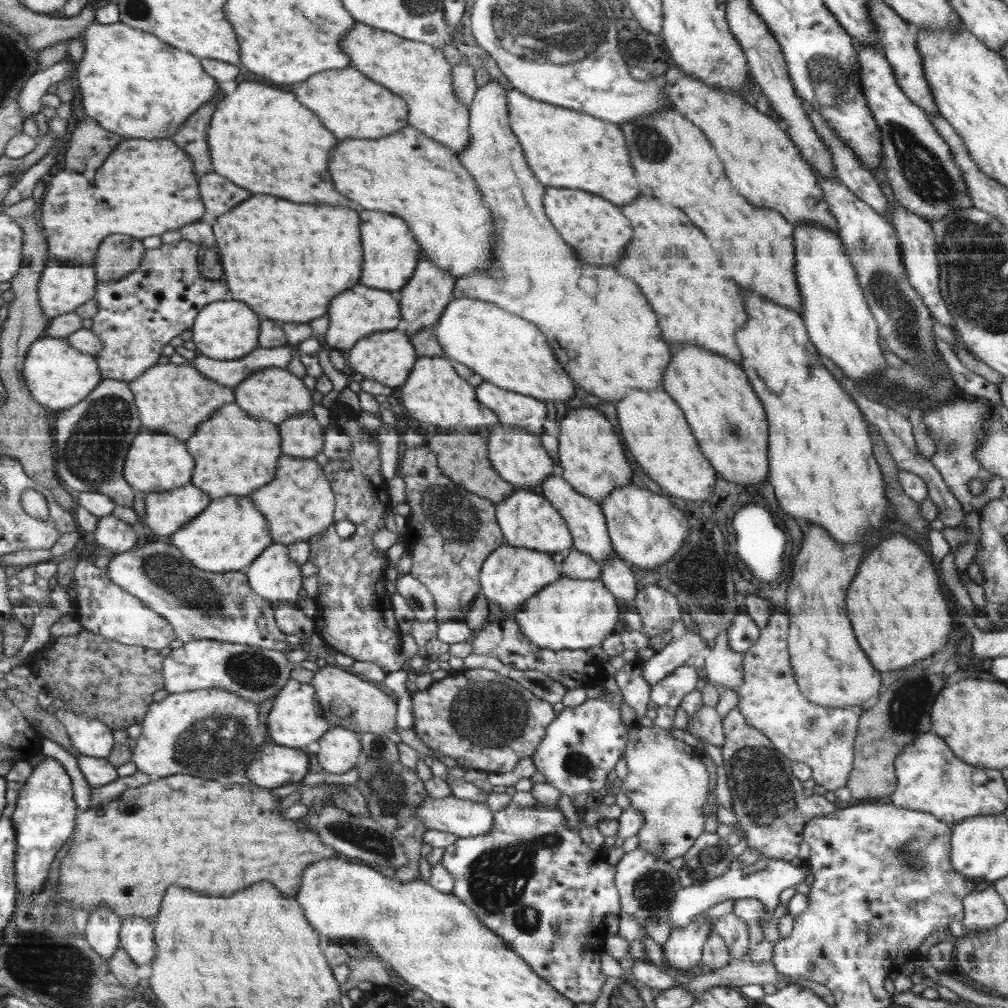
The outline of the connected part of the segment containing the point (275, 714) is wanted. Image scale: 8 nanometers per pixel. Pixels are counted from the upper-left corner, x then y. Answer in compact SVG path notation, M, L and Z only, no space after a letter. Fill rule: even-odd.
M290 680L274 698L272 709L266 718L268 737L279 746L301 749L312 742L318 742L328 732L328 720L323 715L323 708L315 695L315 687L308 683Z

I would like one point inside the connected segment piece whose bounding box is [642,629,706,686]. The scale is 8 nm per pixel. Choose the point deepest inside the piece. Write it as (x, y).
(677, 652)

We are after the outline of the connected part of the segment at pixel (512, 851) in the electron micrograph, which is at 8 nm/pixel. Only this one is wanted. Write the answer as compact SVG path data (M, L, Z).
M511 802L506 808L495 813L494 820L495 827L488 835L474 836L474 838L459 837L454 844L446 846L441 863L454 875L455 884L452 894L462 900L464 904L469 905L475 911L475 915L479 917L480 922L492 929L492 932L503 937L510 947L531 965L540 978L544 979L546 983L552 984L552 988L556 988L556 991L560 991L562 995L576 1004L585 1002L594 1006L596 999L603 994L604 981L607 978L600 972L600 958L598 958L600 948L602 948L600 938L606 934L604 918L606 918L606 914L618 913L622 904L622 902L618 902L619 890L616 890L615 885L614 872L616 872L616 868L608 862L602 862L600 850L590 850L580 835L571 831L571 828L567 826L564 814L557 808L552 810L539 805L536 808L524 808Z

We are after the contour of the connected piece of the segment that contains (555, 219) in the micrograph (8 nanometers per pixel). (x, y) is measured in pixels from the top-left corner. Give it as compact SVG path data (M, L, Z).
M546 187L546 194L543 198L546 205L547 216L550 216L551 223L563 236L575 252L588 252L588 262L592 264L612 264L616 262L624 246L632 238L631 220L627 215L622 214L620 206L614 206L612 201L582 189L566 187Z

